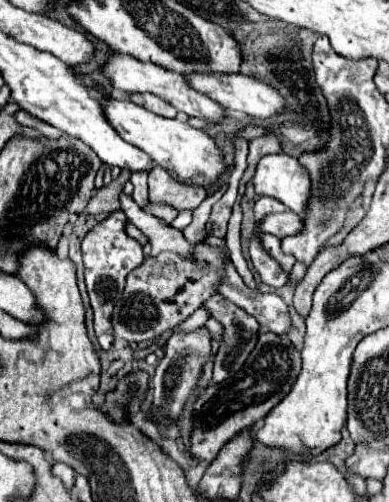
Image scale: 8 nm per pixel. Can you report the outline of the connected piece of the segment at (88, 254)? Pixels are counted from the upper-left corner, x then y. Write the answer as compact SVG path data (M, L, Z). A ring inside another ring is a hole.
M122 210L110 214L104 222L94 226L82 240L82 258L84 258L84 280L90 296L90 304L94 310L94 330L98 336L98 342L104 350L108 350L114 342L114 330L112 330L112 310L116 298L124 292L126 276L144 261L142 247L132 242L132 238L124 232L126 216Z

